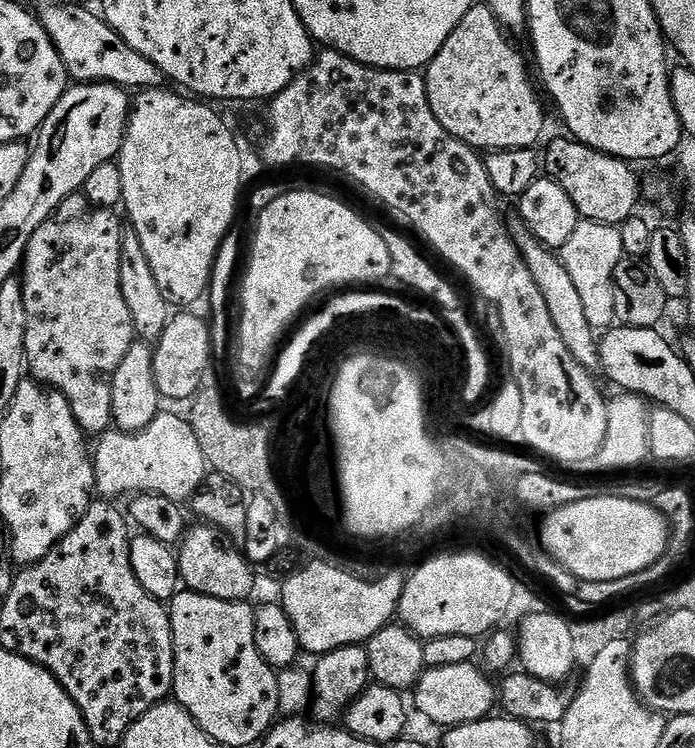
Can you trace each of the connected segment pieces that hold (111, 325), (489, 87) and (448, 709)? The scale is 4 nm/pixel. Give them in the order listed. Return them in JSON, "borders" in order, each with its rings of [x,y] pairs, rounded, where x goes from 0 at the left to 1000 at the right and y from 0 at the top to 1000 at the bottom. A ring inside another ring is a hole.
{"borders":[[[[119,259],[95,265],[89,270],[89,275],[83,275],[76,283],[75,290],[66,297],[60,297],[60,302],[55,302],[55,307],[49,307],[49,318],[43,318],[35,336],[32,354],[32,398],[37,412],[39,496],[43,499],[45,507],[56,508],[59,513],[71,519],[79,519],[82,524],[88,524],[98,533],[106,548],[106,559],[115,567],[115,574],[124,580],[134,580],[132,578],[148,580],[163,571],[161,544],[158,543],[161,501],[164,495],[170,495],[176,479],[181,479],[181,468],[187,468],[187,463],[197,453],[193,430],[187,425],[187,414],[181,409],[181,398],[176,398],[176,377],[170,377],[170,349],[176,346],[176,318],[180,306],[173,305],[173,294],[167,287],[168,285],[163,279],[135,277]]],[[[688,3],[671,13],[671,24],[653,35],[653,45],[642,51],[636,67],[630,67],[609,98],[624,158],[630,158],[630,163],[636,163],[636,168],[653,179],[653,184],[686,201],[721,203],[741,198],[771,198],[783,176],[783,144],[771,130],[773,114],[768,107],[765,114],[760,103],[761,82],[760,86],[754,82],[753,72],[729,51],[728,39],[719,33],[712,19],[696,4]]],[[[676,886],[612,893],[596,921],[597,951],[614,955],[639,976],[704,961],[712,953],[708,951],[715,951],[717,947],[717,920],[712,913],[702,910],[704,900],[695,892],[685,892],[683,886]]]]}

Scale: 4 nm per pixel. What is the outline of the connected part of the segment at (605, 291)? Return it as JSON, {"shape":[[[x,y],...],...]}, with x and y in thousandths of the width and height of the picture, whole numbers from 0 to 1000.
{"shape":[[[837,294],[827,303],[814,329],[807,332],[806,344],[836,394],[837,409],[842,410],[842,421],[852,439],[860,444],[876,440],[888,429],[883,412],[883,364],[888,353],[898,345],[891,303]]]}

